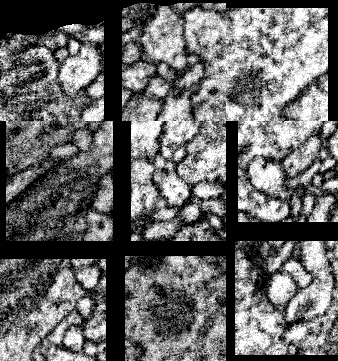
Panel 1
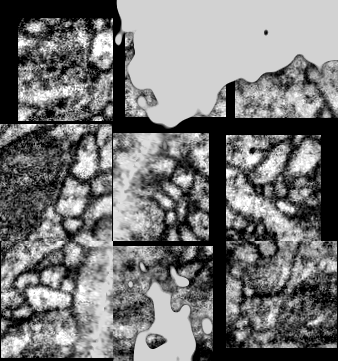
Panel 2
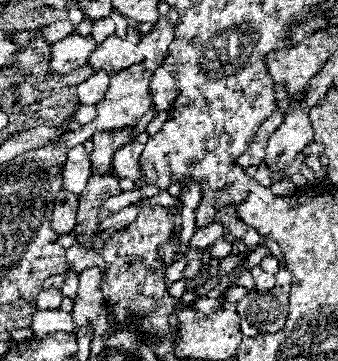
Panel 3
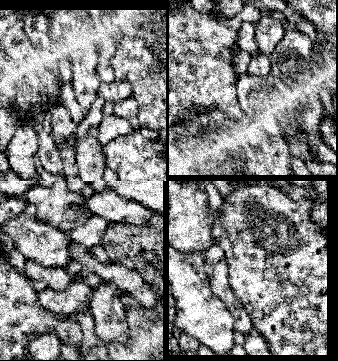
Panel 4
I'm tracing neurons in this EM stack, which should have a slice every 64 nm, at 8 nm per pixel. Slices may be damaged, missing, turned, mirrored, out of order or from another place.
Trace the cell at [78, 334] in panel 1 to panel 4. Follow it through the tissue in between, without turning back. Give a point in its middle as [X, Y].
[127, 109]

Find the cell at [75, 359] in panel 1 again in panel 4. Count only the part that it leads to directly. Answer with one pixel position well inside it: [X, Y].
[111, 127]

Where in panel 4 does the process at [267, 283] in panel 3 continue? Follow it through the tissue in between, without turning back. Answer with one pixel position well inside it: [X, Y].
[259, 66]

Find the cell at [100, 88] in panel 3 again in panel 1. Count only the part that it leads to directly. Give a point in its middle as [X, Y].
[94, 117]

